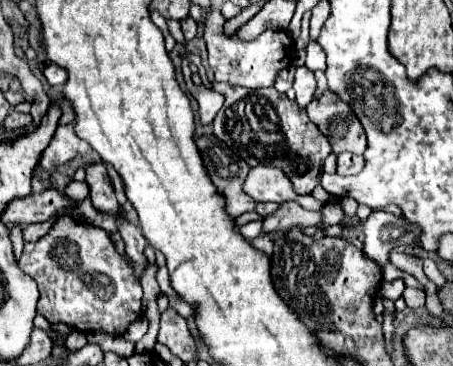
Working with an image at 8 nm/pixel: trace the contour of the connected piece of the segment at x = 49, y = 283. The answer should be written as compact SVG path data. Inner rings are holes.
M63 217L63 221L57 221L53 229L37 243L25 243L19 267L39 285L41 299L37 303L37 313L49 319L49 323L65 323L71 329L83 333L103 331L109 335L123 335L127 327L141 317L141 285L135 279L131 267L115 251L109 235L99 227Z

